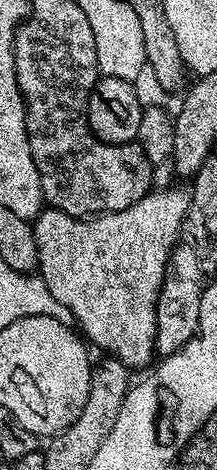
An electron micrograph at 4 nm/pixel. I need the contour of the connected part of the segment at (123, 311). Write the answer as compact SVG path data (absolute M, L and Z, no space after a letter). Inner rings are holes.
M169 186L161 187L159 190L150 190L141 200L134 202L134 206L126 206L126 210L96 214L91 218L77 218L65 212L59 212L57 208L48 206L36 217L32 224L32 233L34 234L34 242L36 243L38 275L43 278L44 284L50 290L52 297L59 302L61 309L63 309L65 313L68 311L69 314L80 323L80 326L78 326L79 331L89 345L95 346L95 344L97 344L97 346L104 351L104 354L107 354L111 359L122 361L130 370L144 367L144 369L147 369L149 365L153 363L154 357L156 356L155 335L148 334L148 337L144 340L144 332L140 329L140 324L136 320L144 319L152 322L156 319L156 303L158 302L160 287L164 281L164 271L168 269L168 259L172 253L172 247L176 244L180 227L188 213L189 193L185 191L185 189L183 192L182 189L176 187L177 186Z

